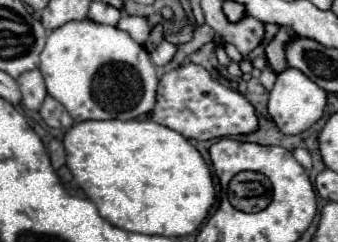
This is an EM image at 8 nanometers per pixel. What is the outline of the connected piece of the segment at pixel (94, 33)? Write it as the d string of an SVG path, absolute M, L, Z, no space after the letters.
M69 21L49 33L41 53L41 75L47 93L55 97L75 121L137 119L155 107L157 73L147 51L125 31L93 21Z

